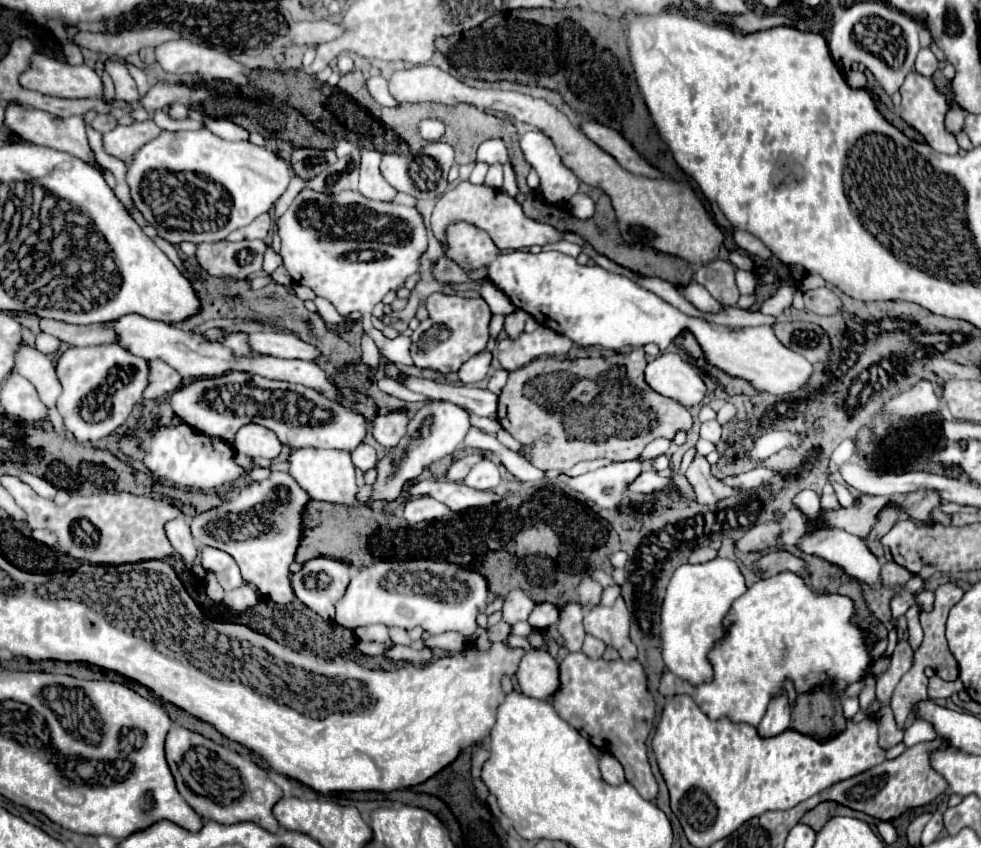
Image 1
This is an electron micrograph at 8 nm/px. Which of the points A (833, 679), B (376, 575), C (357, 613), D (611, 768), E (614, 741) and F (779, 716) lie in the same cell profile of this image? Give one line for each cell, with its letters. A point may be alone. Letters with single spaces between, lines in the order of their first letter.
A
B C
D
E
F

